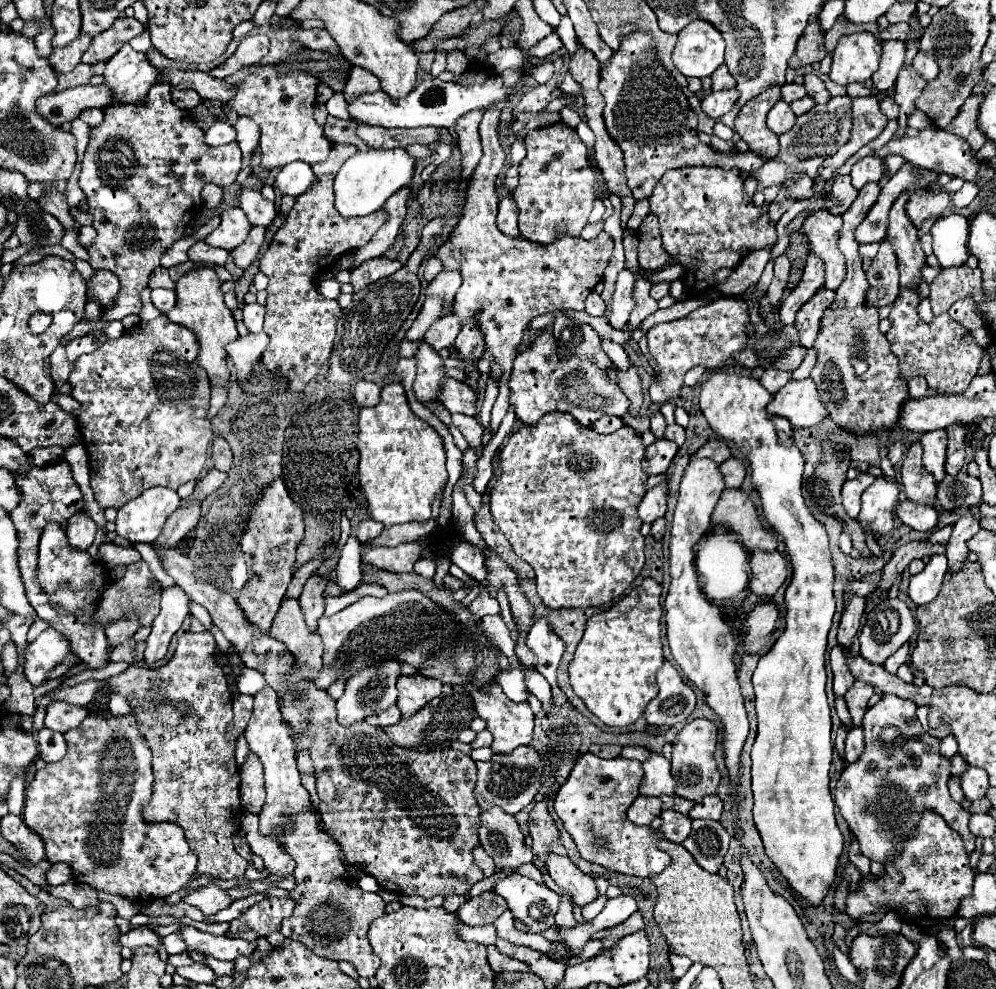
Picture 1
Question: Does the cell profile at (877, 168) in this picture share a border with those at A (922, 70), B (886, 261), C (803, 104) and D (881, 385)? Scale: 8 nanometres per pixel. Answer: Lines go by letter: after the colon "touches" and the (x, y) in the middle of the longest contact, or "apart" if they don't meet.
A: apart
B: apart
C: apart
D: touches (867, 182)

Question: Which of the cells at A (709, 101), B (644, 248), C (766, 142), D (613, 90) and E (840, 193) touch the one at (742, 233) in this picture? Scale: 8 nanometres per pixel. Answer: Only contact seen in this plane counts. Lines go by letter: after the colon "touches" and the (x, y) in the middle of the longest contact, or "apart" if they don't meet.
A: apart
B: touches (661, 236)
C: apart
D: touches (695, 165)
E: apart

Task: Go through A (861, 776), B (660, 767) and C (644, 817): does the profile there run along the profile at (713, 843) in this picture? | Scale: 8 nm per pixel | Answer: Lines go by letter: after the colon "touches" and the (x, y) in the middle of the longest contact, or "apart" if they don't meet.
A: apart
B: apart
C: apart

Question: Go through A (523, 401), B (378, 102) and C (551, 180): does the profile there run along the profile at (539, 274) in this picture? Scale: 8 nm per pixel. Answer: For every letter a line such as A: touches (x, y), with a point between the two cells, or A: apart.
A: touches (509, 379)
B: touches (495, 102)
C: touches (548, 243)

